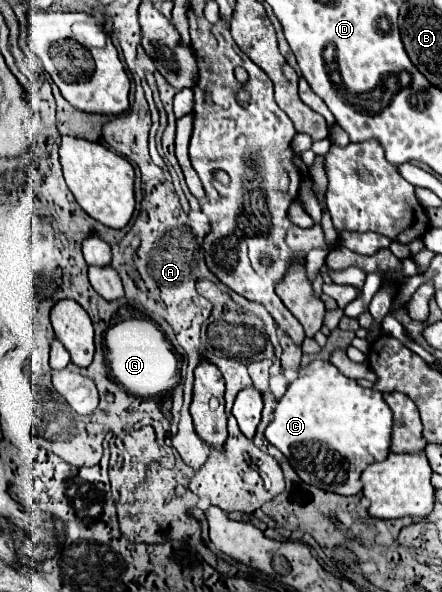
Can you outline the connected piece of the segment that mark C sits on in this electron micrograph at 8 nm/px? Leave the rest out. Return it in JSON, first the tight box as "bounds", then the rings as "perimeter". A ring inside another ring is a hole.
{"bounds":[266,360,392,496],"perimeter":[[[312,360],[306,368],[300,368],[298,378],[288,386],[286,394],[278,400],[274,410],[274,420],[266,428],[266,438],[274,444],[296,470],[296,474],[316,488],[352,496],[362,492],[360,474],[362,470],[378,460],[384,460],[390,452],[390,432],[392,432],[392,410],[384,402],[382,394],[356,384],[356,380],[346,378],[338,372],[332,362]]]}

